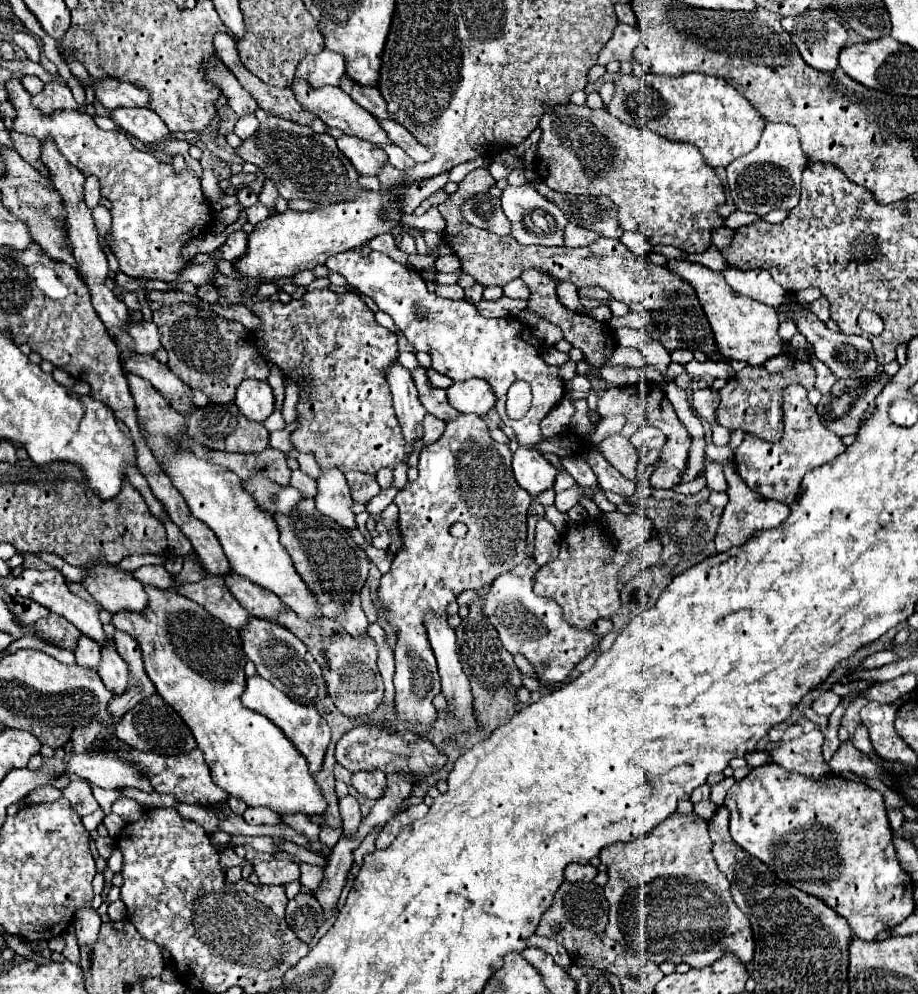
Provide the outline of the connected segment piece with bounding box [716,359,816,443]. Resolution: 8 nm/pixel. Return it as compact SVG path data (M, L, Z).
M792 359L792 367L784 373L769 373L764 367L748 365L718 391L720 404L716 409L716 421L724 427L742 429L768 443L776 443L782 437L782 389L792 383L802 383L806 389L814 389L814 367L810 363L800 363L800 359Z

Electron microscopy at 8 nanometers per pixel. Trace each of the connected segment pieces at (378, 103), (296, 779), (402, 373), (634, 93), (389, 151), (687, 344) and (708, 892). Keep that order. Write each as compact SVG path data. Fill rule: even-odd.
M344 73L340 79L340 89L344 89L344 93L348 93L360 107L364 107L374 117L390 119L386 111L386 101L382 99L380 91L374 85L358 85L354 79L348 79L348 75Z
M146 587L150 603L144 613L116 613L112 617L112 625L120 631L130 633L140 649L148 677L152 679L158 695L176 709L176 713L190 727L196 737L198 749L204 753L204 759L212 771L212 779L232 797L242 799L248 807L268 807L278 815L322 815L328 809L328 801L322 795L316 779L308 771L308 763L300 751L296 751L294 743L282 735L282 731L264 715L242 707L240 695L246 687L244 675L244 651L240 633L232 627L220 623L220 619L212 617L204 607L186 599L180 593L162 591L158 587Z
M394 359L388 365L386 379L388 379L390 391L392 391L394 409L396 409L404 439L412 441L414 449L418 449L418 447L422 447L422 441L416 441L414 429L424 419L426 411L424 411L424 407L422 407L422 403L418 399L416 385L412 383L412 373L406 367L400 367L400 361Z
M618 73L614 83L614 97L606 107L610 115L618 117L626 125L652 129L666 139L696 145L710 167L726 167L732 159L752 151L760 141L764 129L762 115L758 115L758 111L754 111L754 107L720 77L704 73L678 77L656 73L638 77L634 73Z
M384 143L384 145L378 145L378 147L386 151L388 161L390 161L396 169L408 169L408 167L414 165L414 161L412 161L400 147L396 147L396 145L392 145L392 143Z
M474 169L464 177L458 191L450 195L442 205L438 205L438 211L446 219L446 231L442 239L460 257L462 271L470 273L480 285L504 287L512 279L520 277L520 271L524 267L536 267L544 273L550 273L558 281L568 279L576 287L598 285L606 289L612 295L612 299L624 301L630 309L636 309L644 317L648 317L652 339L660 341L666 351L690 349L690 351L702 351L710 359L720 359L720 353L716 353L716 341L712 339L712 327L708 327L708 319L696 299L694 289L680 277L668 273L666 267L656 267L646 257L634 255L632 251L622 247L618 239L600 237L590 247L584 249L524 247L512 235L498 237L494 233L488 233L484 229L466 223L460 213L460 205L468 195L488 191L490 185L494 185L494 179L490 177L488 169Z
M676 811L644 837L604 847L600 851L600 861L608 867L604 895L610 903L610 923L606 927L606 935L618 941L628 953L654 963L688 963L690 967L698 969L712 965L728 951L734 951L742 963L752 961L754 939L748 917L734 903L730 895L730 883L712 857L708 825L702 817L694 813L680 815Z

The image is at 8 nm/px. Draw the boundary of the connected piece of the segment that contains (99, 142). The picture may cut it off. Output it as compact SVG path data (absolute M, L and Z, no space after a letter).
M16 77L6 79L4 85L6 85L8 101L16 109L14 131L24 133L24 135L34 135L42 143L52 139L56 143L58 151L68 159L68 163L78 167L78 171L82 171L86 177L94 175L100 181L102 197L106 197L112 203L112 209L110 209L112 229L110 229L108 247L112 249L114 257L118 259L120 271L134 279L158 279L164 283L178 281L180 273L188 267L188 261L184 261L184 257L182 257L182 247L188 241L210 231L210 227L214 223L212 207L206 201L202 187L200 187L200 179L194 175L194 171L176 173L172 163L162 163L150 151L136 149L124 133L98 129L94 125L94 119L88 113L82 113L82 111L54 111L52 115L42 113L38 107L32 105L32 97L28 95L28 91L24 91L20 79L16 79Z

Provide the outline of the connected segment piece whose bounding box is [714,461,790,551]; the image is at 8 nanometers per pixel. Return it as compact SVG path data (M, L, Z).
M730 461L724 463L724 475L728 481L728 505L724 507L724 513L720 517L720 527L716 533L716 551L728 551L734 545L744 545L756 531L764 529L776 529L782 525L782 521L790 515L790 507L784 503L768 501L758 491L752 491L746 487L746 483L740 479L738 473L734 473L734 465Z

